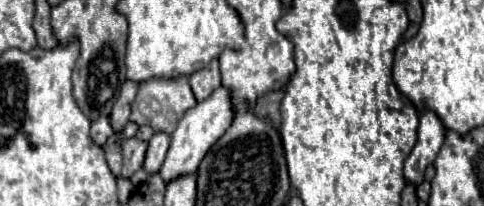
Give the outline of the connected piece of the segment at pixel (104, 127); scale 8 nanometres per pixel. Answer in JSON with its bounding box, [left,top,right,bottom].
[91,116,113,148]

